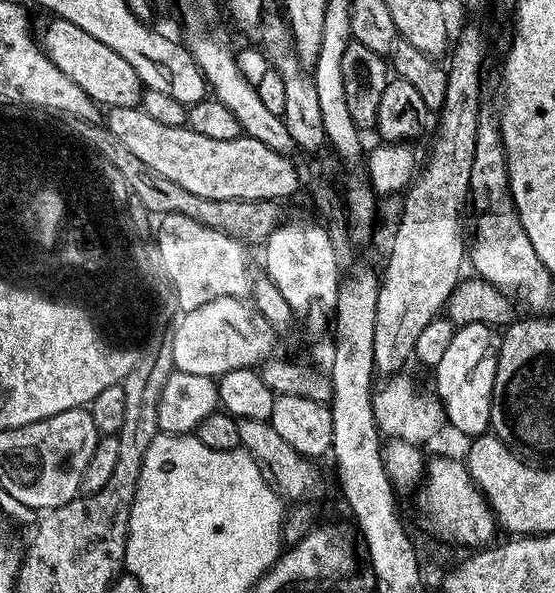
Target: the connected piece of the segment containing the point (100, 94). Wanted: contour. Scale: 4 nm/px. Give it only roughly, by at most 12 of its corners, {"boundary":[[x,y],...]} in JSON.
{"boundary":[[52,17],[47,58],[103,108],[142,103],[143,81],[113,48]]}

